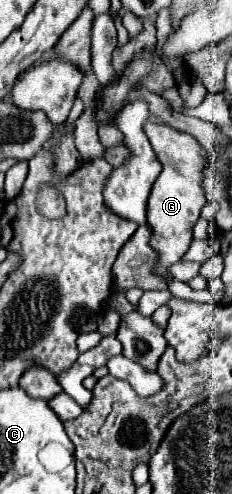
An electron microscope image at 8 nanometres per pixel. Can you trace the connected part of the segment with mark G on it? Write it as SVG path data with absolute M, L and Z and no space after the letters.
M146 122L144 128L154 148L154 154L162 162L162 172L152 186L148 208L146 208L146 224L152 230L150 246L158 252L158 264L154 266L154 274L170 282L172 276L168 272L168 266L176 264L178 258L186 254L192 242L192 228L200 216L202 206L206 204L202 190L202 170L206 166L206 160L202 156L202 148L198 140L192 138L190 134L174 130L168 124L156 124L156 122Z

